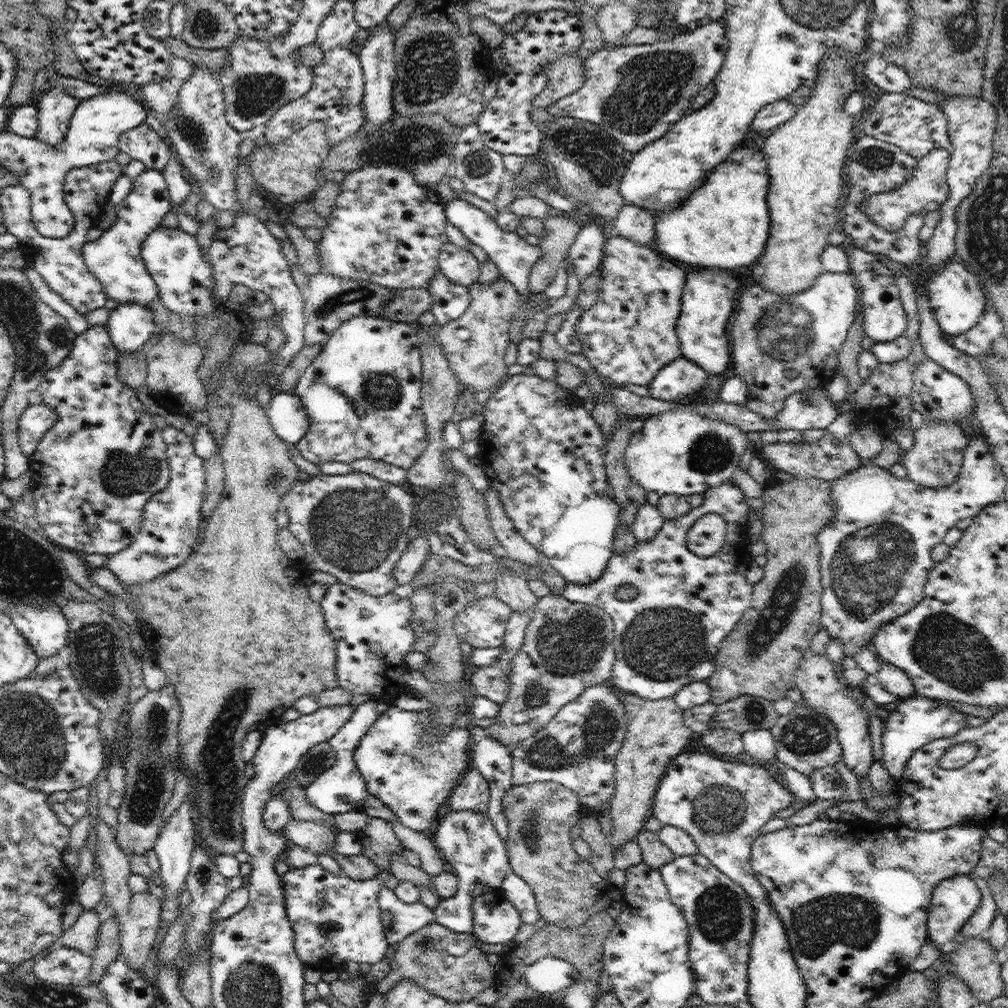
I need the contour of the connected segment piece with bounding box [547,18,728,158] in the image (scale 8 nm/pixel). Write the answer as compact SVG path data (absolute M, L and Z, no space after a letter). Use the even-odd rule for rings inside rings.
M719 20L705 21L692 32L678 34L670 41L653 44L622 44L616 47L603 45L600 50L583 60L586 74L584 85L573 94L558 100L548 107L553 117L574 117L592 122L606 130L612 138L624 147L627 157L642 150L646 144L662 137L672 124L693 111L691 106L704 88L712 85L728 50L726 24Z

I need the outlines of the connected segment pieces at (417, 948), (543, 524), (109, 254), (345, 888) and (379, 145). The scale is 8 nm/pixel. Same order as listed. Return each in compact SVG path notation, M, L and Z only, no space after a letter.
M426 922L424 928L408 934L396 945L394 958L389 963L390 971L377 982L377 992L384 995L402 980L412 980L430 994L450 1002L476 1000L480 992L498 980L498 972L486 959L487 954L480 950L480 943L472 932L454 932L438 922Z
M522 373L505 378L499 384L496 391L494 391L486 405L484 405L483 415L484 422L481 430L481 436L478 441L480 443L480 452L475 456L478 458L478 465L484 471L484 474L490 479L490 485L500 496L500 502L508 514L508 518L512 520L514 528L524 537L534 548L537 548L544 556L548 556L548 552L542 552L542 540L546 534L556 532L558 534L558 554L548 556L550 564L568 583L578 583L578 585L586 585L592 581L596 581L600 576L606 565L608 559L614 554L614 541L616 534L618 534L618 527L621 526L620 520L620 505L616 503L612 496L612 489L608 485L608 478L606 478L606 467L604 464L604 454L606 454L607 446L605 445L604 434L599 428L599 425L594 420L594 417L586 410L583 404L583 395L580 392L575 392L560 386L554 379L549 380L540 378L534 373Z
M146 169L134 178L132 189L121 204L116 222L97 240L83 246L84 260L88 269L102 281L108 298L114 299L118 305L134 302L149 308L159 298L159 291L141 256L141 246L142 241L160 226L164 215L171 210L170 193L162 171Z
M318 864L301 869L289 865L288 871L280 880L284 890L285 910L295 932L295 949L305 966L321 971L340 970L349 960L358 963L368 962L372 965L385 957L390 944L386 940L378 902L378 892L384 882L378 877L363 881L354 880L347 877L342 870L338 874L332 874Z
M395 111L390 126L382 129L380 133L370 133L366 129L366 125L362 125L354 135L336 143L330 149L327 159L324 160L320 180L325 180L325 176L330 176L333 172L354 172L366 164L388 162L388 164L396 164L412 170L412 174L420 186L434 189L444 175L451 170L454 146L456 146L456 140L462 130L462 127L454 125L442 113L401 115Z

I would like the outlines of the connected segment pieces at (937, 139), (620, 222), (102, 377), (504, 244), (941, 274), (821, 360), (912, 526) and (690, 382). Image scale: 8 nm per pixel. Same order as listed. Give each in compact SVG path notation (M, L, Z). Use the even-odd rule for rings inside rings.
M882 92L864 123L863 132L874 138L899 146L906 154L920 159L936 148L950 149L947 118L938 105L918 100L907 93Z
M625 202L616 217L612 233L658 250L654 246L654 237L656 237L655 215L648 209Z
M89 326L88 330L82 332L77 336L74 342L72 353L60 364L52 370L47 371L46 375L40 381L37 391L43 398L43 403L46 406L54 408L58 419L54 424L52 430L48 430L40 443L36 447L34 453L29 456L30 468L28 473L31 475L31 489L34 495L34 502L36 506L36 518L40 526L40 531L43 532L48 538L51 538L61 548L87 552L88 554L116 554L130 544L138 536L140 526L142 526L142 514L144 506L150 498L160 490L164 490L169 482L169 466L168 457L166 457L166 442L163 440L162 432L155 422L152 420L150 413L146 411L144 404L138 399L136 391L127 388L120 377L118 377L117 370L117 355L119 350L114 347L114 343L110 339L107 326Z
M453 199L452 201L445 202L444 212L446 212L447 221L452 223L468 240L477 244L496 264L499 274L508 282L511 282L515 287L518 294L524 299L531 300L531 304L535 304L537 309L542 308L542 301L550 298L551 300L562 298L567 292L566 270L561 267L555 279L548 285L546 291L540 296L531 294L528 284L531 268L534 263L542 255L542 249L538 245L529 244L525 238L520 237L516 231L504 231L484 210L468 203L463 199Z
M951 259L942 268L932 270L926 278L926 288L936 321L949 339L971 330L989 309L976 274L970 272L958 259Z
M823 270L816 278L814 284L810 286L807 290L804 290L802 293L794 294L790 296L778 296L762 289L760 284L754 284L738 300L736 312L732 320L729 322L728 327L728 337L730 338L730 346L732 346L732 365L734 374L740 376L744 379L744 382L747 382L748 387L748 398L746 404L748 409L752 412L756 412L764 418L776 417L776 413L784 409L784 401L794 394L796 391L802 391L808 388L824 387L827 388L828 383L832 381L835 376L835 372L839 368L839 353L842 348L842 343L846 339L846 334L848 330L852 327L852 322L854 321L855 314L857 313L860 301L859 301L860 291L857 288L857 280L850 271L845 273L837 273L832 271Z
M968 430L967 434L970 442L967 443L966 449L964 449L964 459L962 459L962 467L960 467L958 479L950 485L944 485L943 488L928 488L916 484L908 477L899 478L893 476L892 470L873 464L862 465L858 469L850 471L850 473L843 474L842 477L832 480L832 498L837 504L836 517L828 522L826 526L822 527L822 531L818 533L818 546L820 546L821 550L821 584L823 587L821 596L821 626L827 628L830 638L838 638L841 641L844 656L853 657L861 648L871 648L872 637L874 637L874 633L876 633L876 630L878 630L882 623L886 623L890 619L898 617L898 615L906 614L906 612L914 609L922 601L928 573L930 573L930 569L934 565L930 551L935 544L942 542L950 528L956 526L956 523L962 520L962 518L973 518L987 504L1000 502L1000 500L1006 501L1006 475L1004 475L1004 471L1002 471L998 461L994 459L987 438L983 434L975 433L973 430Z
M678 358L658 370L648 388L652 397L665 401L699 396L708 380L706 370L688 358Z

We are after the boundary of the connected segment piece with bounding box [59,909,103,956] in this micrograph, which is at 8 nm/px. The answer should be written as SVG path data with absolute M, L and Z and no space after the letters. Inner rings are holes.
M84 909L76 923L63 931L59 944L74 947L82 953L93 956L102 919L103 917L96 914L93 909Z

